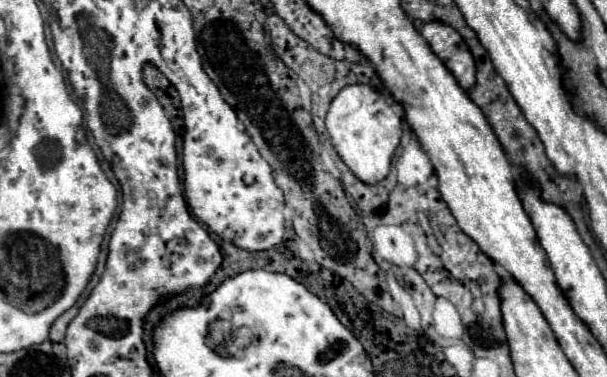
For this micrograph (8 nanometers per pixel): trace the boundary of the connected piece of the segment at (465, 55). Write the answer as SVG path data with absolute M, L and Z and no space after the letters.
M433 20L425 22L421 36L429 42L431 50L447 64L447 68L453 70L459 86L463 90L471 90L475 86L475 58L461 34L457 34L457 30L453 30L449 24Z

